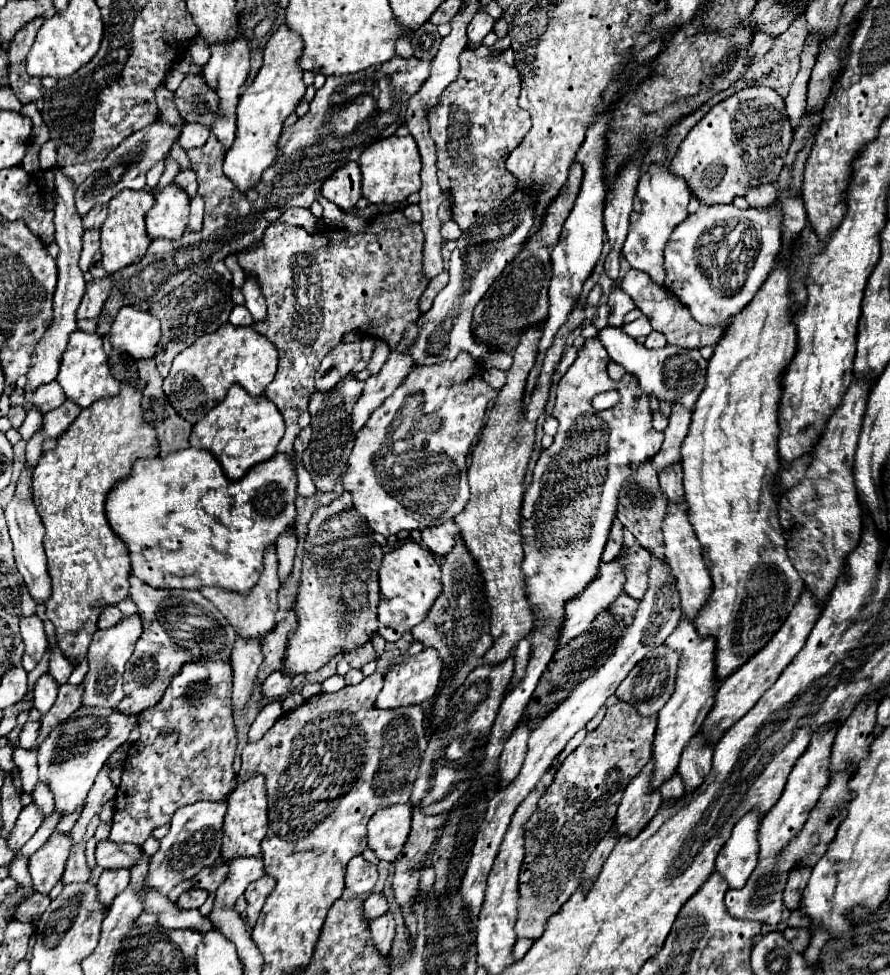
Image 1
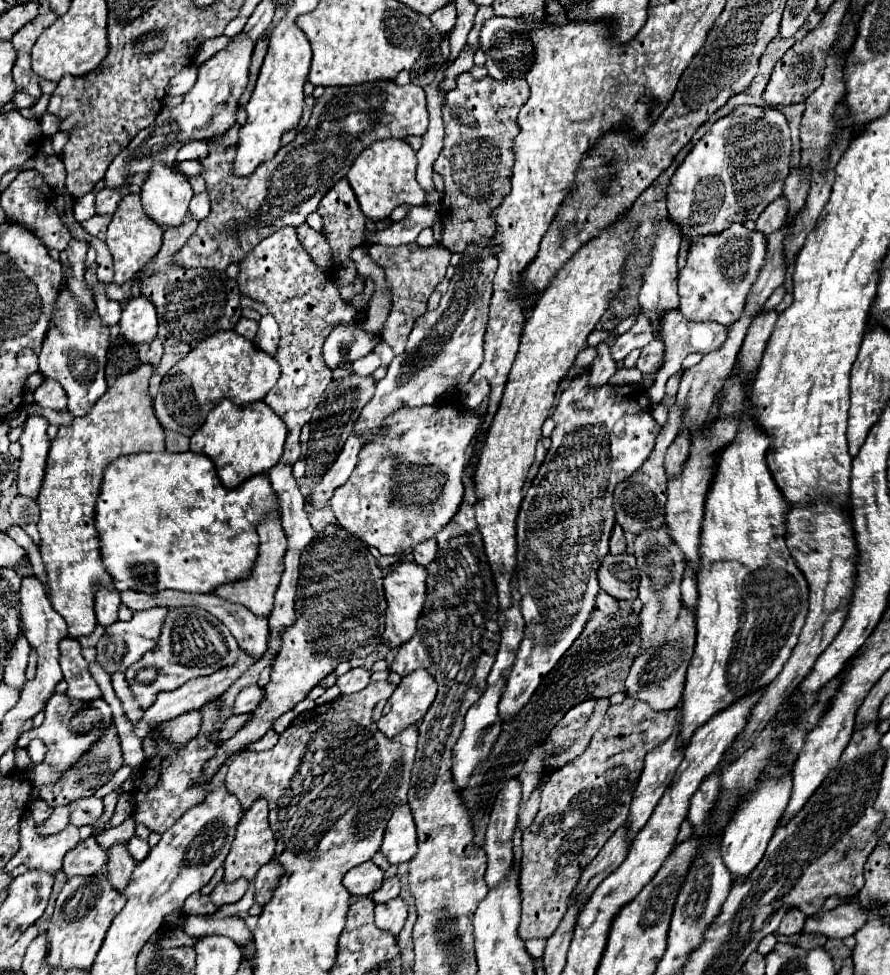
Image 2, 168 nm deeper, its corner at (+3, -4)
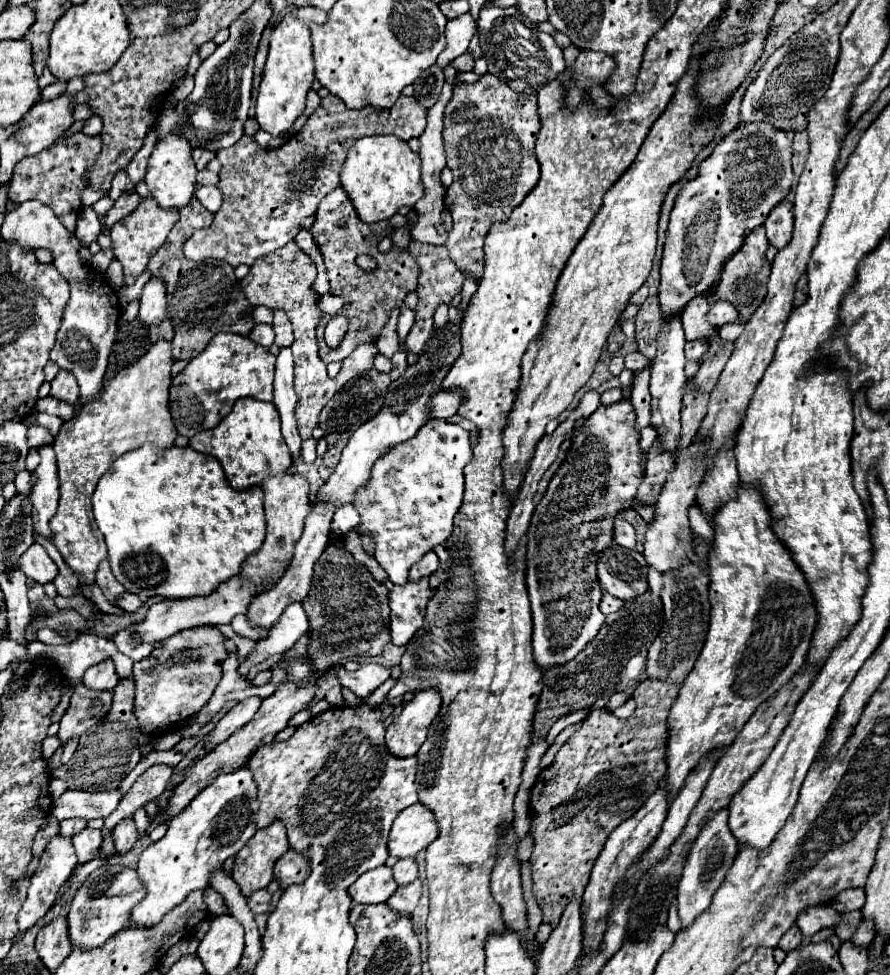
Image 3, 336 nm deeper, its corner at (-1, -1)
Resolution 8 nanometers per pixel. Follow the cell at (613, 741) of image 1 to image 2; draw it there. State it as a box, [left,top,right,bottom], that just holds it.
[520,697,678,939]

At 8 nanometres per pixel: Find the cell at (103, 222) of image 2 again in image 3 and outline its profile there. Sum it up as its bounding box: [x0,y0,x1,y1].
[104,192,142,230]

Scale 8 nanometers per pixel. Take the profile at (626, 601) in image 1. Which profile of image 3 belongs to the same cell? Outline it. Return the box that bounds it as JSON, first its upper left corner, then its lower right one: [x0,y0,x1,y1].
[600,594,624,614]

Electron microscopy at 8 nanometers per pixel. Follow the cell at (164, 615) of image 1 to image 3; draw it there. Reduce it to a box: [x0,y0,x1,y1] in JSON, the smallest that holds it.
[134,626,230,734]

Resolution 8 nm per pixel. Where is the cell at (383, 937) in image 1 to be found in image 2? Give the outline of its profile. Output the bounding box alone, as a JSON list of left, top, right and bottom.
[376,897,408,935]

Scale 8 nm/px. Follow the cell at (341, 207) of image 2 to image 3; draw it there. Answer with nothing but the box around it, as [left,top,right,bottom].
[310,186,418,362]

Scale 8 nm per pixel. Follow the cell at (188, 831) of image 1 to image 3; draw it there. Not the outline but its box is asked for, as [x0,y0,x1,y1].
[130,768,256,930]

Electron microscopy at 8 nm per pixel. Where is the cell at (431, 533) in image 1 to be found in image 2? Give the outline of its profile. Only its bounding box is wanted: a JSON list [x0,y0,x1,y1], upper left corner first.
[412,539,438,567]

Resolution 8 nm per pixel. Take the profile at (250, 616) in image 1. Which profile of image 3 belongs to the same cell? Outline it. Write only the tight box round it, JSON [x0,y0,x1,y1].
[240,474,308,592]

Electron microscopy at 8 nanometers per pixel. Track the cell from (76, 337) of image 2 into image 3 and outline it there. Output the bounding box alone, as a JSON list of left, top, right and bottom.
[2,200,120,404]

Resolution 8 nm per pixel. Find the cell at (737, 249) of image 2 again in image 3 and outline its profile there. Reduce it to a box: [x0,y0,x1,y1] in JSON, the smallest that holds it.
[706,288,740,328]

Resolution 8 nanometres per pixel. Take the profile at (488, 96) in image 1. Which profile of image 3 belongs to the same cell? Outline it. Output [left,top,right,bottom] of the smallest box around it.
[444,74,540,278]

